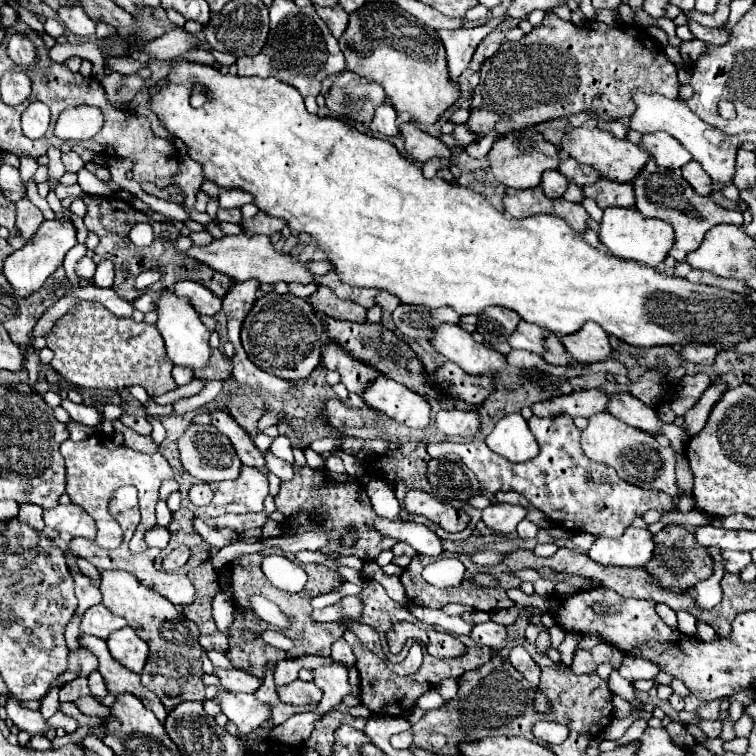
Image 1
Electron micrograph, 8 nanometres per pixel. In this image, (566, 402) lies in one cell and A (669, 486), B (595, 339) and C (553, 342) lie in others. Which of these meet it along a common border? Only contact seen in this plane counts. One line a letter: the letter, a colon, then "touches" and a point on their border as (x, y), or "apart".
A: touches (596, 413)
B: apart
C: apart

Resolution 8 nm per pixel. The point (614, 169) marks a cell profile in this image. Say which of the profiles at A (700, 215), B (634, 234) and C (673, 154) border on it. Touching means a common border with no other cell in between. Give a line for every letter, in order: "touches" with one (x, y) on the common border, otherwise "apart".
A: touches (640, 171)
B: apart
C: touches (645, 151)

